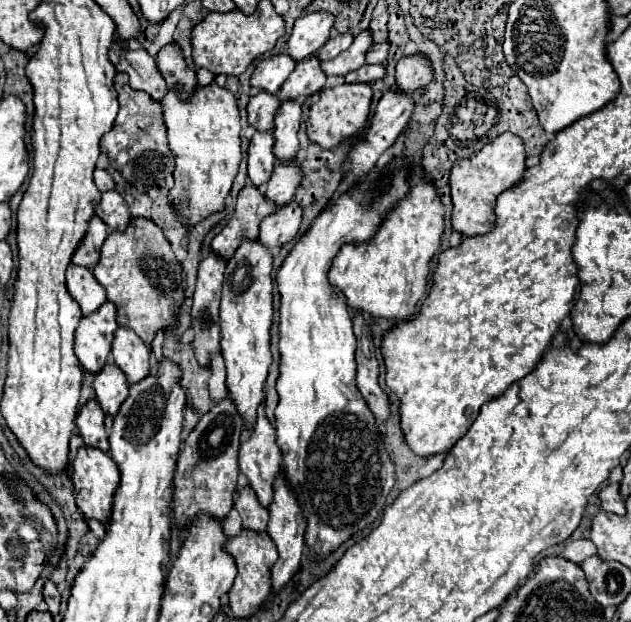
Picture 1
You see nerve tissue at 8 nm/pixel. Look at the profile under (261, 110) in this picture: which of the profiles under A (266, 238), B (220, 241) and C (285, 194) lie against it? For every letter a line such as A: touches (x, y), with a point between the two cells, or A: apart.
A: apart
B: apart
C: apart

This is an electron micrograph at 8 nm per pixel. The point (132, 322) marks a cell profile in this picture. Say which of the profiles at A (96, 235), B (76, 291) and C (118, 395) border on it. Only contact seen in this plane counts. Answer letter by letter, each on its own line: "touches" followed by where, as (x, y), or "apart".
A: touches (104, 239)
B: touches (99, 284)
C: apart

